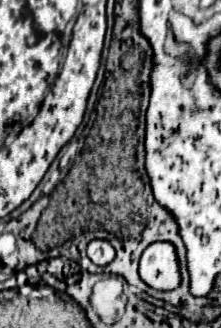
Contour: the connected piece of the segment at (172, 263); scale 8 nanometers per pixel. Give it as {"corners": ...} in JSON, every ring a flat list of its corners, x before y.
{"corners":[[152,243,140,259,140,279,152,289,170,291,180,283,178,259,170,243]]}

